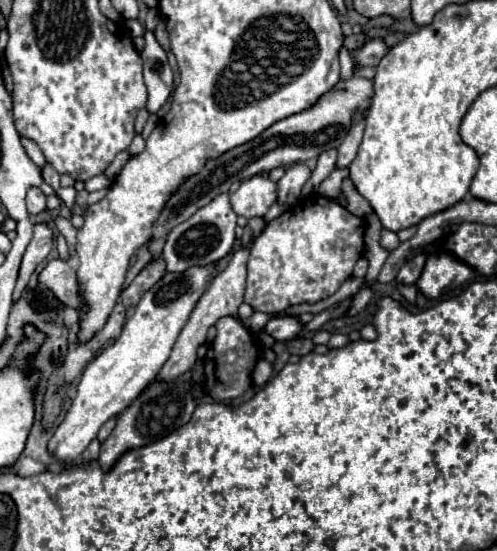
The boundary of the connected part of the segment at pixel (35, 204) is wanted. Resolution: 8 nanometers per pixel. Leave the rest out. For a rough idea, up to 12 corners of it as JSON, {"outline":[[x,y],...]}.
{"outline":[[35,186],[27,190],[29,214],[45,210],[45,194]]}

